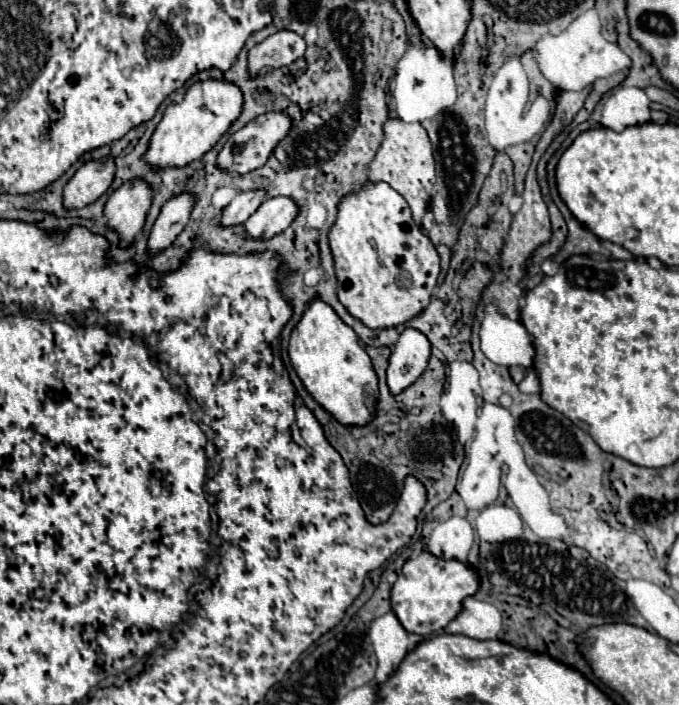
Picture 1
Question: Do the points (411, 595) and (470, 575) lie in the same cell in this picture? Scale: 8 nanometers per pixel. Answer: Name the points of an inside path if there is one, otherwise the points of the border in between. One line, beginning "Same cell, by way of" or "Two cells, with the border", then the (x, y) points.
Same cell, by way of (437, 597), (448, 585)

